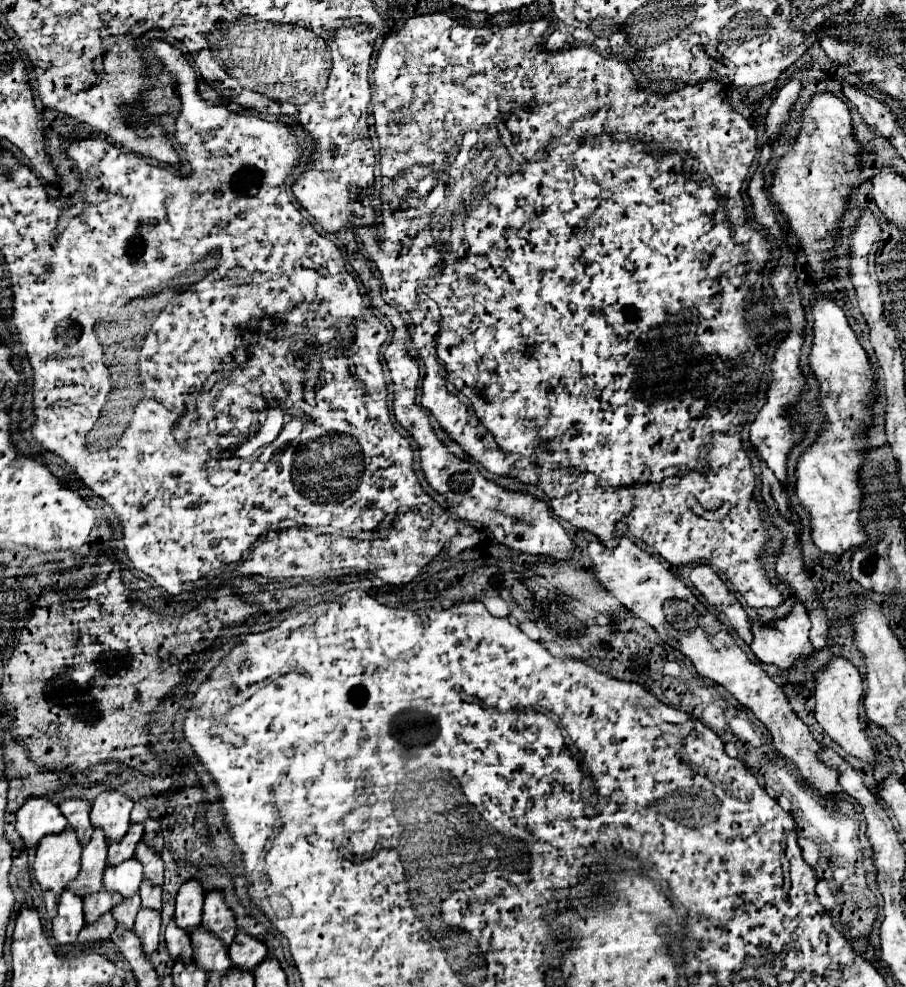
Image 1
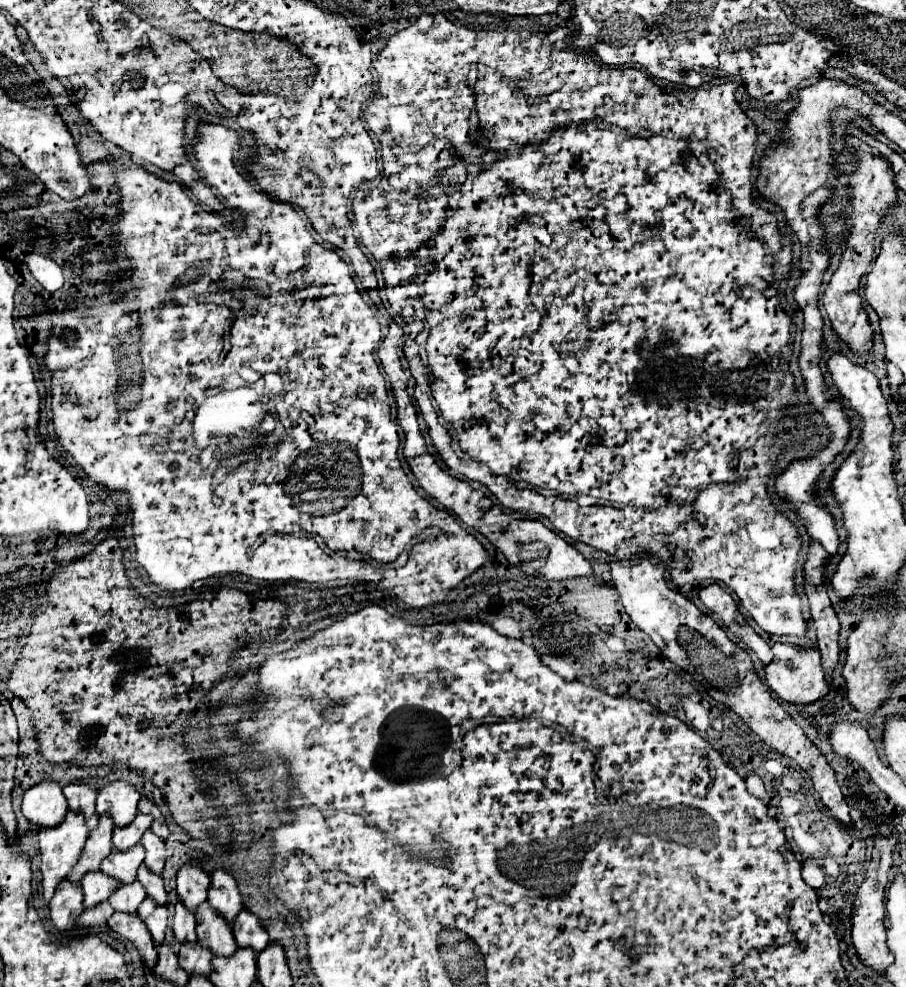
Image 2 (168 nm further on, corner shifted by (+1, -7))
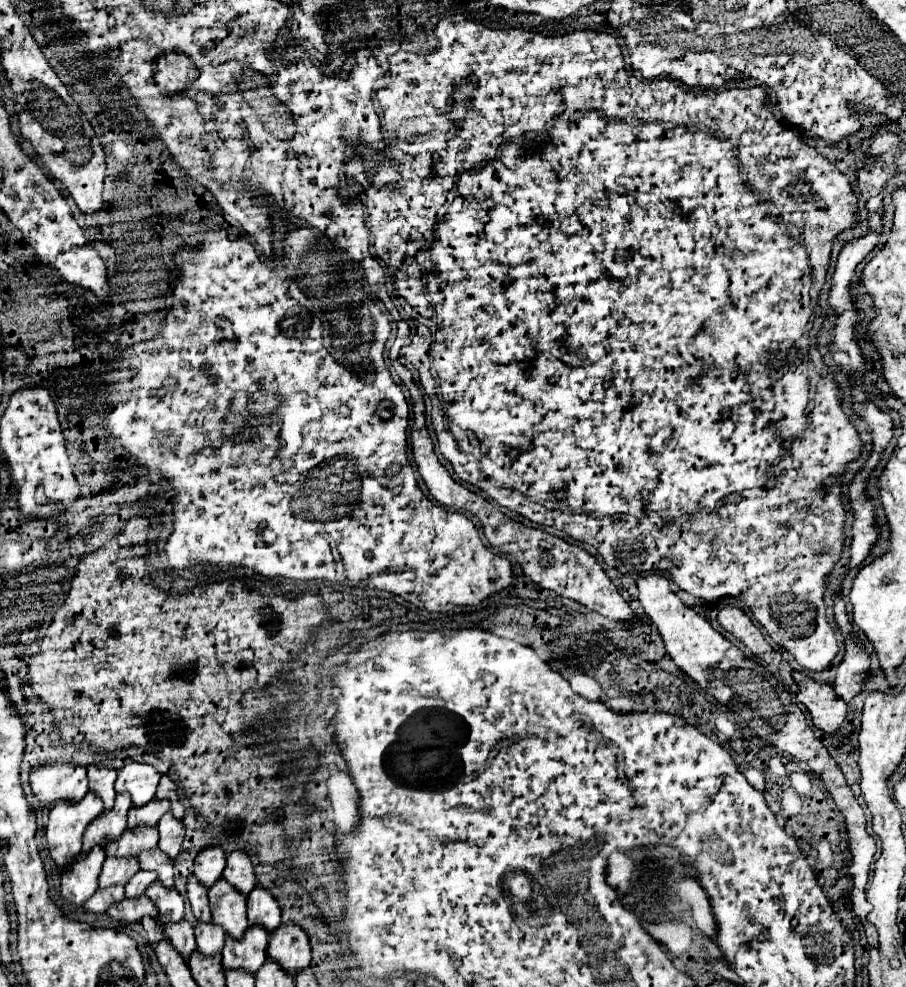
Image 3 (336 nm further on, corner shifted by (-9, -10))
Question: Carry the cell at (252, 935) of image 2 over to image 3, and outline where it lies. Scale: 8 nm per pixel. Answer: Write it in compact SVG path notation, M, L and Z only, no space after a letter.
M256 886L248 896L248 922L252 926L262 926L268 932L274 932L282 924L278 902L260 886Z

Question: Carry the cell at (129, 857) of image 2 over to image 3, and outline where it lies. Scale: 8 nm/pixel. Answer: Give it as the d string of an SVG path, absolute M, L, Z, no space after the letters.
M138 828L138 832L126 830L118 840L106 844L106 856L114 858L138 858L142 852L150 852L158 846L156 828Z

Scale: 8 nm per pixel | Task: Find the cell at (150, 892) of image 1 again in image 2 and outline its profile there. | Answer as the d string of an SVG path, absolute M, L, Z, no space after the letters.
M144 863L142 867L138 869L138 881L146 887L146 893L154 899L154 901L160 901L160 903L166 903L168 895L166 895L166 889L164 889L164 883L162 883L162 877L152 873Z

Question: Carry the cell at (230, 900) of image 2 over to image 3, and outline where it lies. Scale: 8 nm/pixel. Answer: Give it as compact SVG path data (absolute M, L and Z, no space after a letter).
M232 852L226 858L226 868L222 878L234 886L242 896L248 896L254 886L256 886L256 878L254 878L254 868L252 862L248 858L246 852Z

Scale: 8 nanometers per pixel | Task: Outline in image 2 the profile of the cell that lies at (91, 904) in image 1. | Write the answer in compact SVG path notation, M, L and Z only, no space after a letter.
M92 871L88 873L88 877L84 877L82 881L82 889L84 889L84 905L90 909L94 905L98 905L100 901L106 901L118 887L120 883L114 877L104 877L104 873Z

